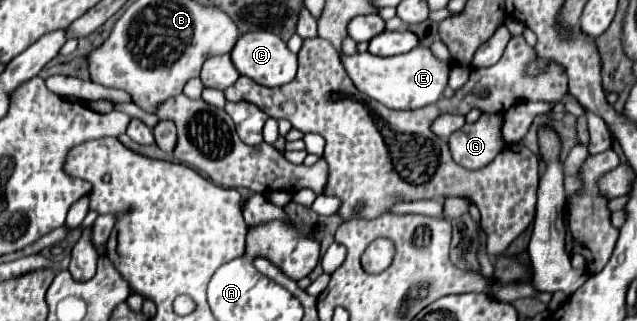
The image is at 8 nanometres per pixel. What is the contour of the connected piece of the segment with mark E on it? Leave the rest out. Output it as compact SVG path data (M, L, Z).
M421 45L411 49L409 53L395 57L377 57L371 53L359 53L353 57L343 55L341 61L359 91L391 109L419 109L439 101L443 97L443 91L447 89L449 71L455 63L453 57L449 57L447 61L437 59L431 53L431 49Z

